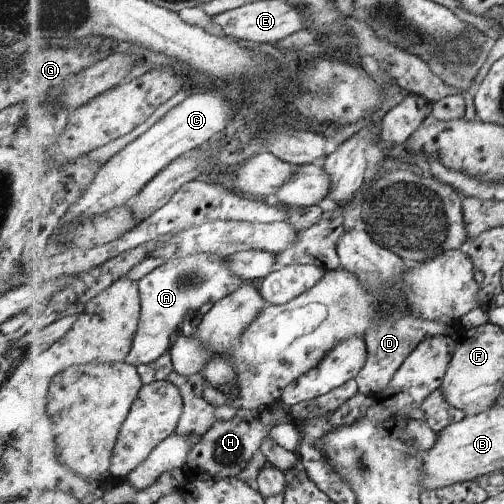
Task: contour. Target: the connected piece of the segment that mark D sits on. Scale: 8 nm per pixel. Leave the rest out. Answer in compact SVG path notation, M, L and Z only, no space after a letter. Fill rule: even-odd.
M403 309L391 314L388 319L383 319L383 322L379 322L375 328L371 328L365 337L368 346L367 362L356 378L360 385L360 393L371 397L378 395L381 390L385 390L405 360L412 355L412 352L423 340L444 334L456 335L457 332L458 330L453 331L447 324L417 318L415 314Z

